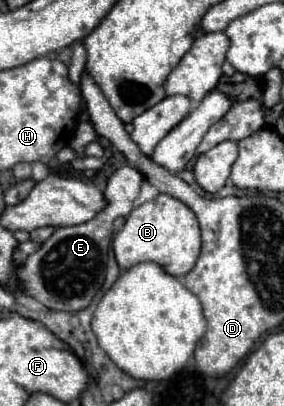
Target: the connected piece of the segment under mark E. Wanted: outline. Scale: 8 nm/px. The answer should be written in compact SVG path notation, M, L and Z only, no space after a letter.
M125 165L117 169L105 187L105 199L109 205L95 219L83 225L57 227L53 235L43 243L43 247L33 255L29 255L27 261L23 261L23 265L17 271L19 283L23 285L23 293L35 297L37 301L41 301L45 307L53 311L75 313L85 309L105 281L107 251L113 237L113 221L117 217L131 213L141 183L143 183L143 175L133 165Z

